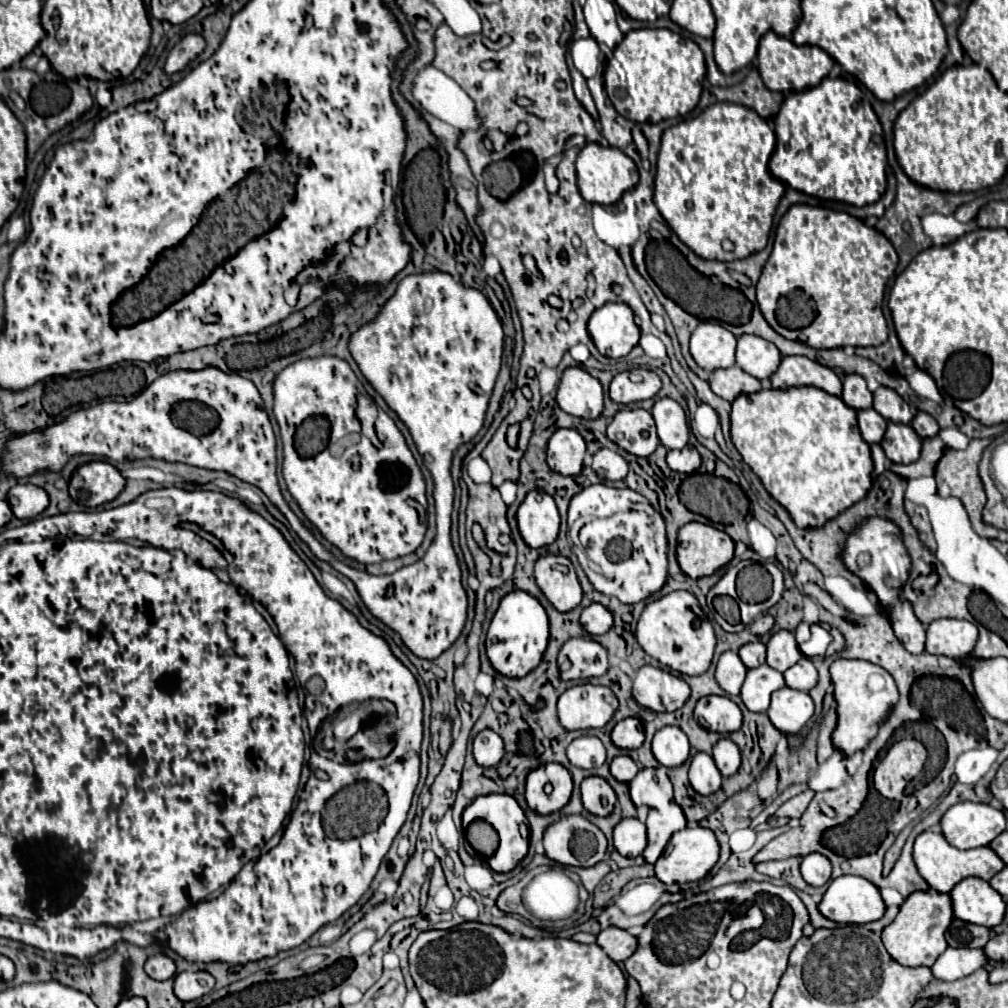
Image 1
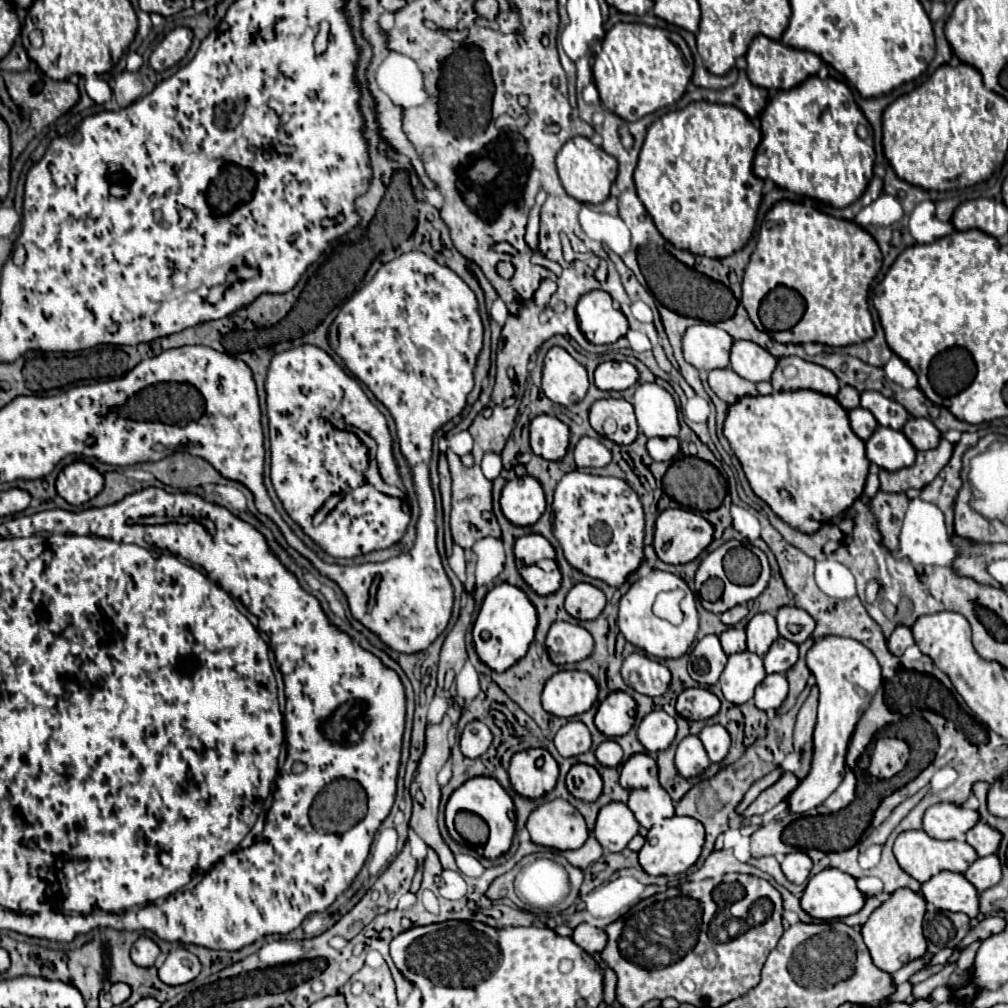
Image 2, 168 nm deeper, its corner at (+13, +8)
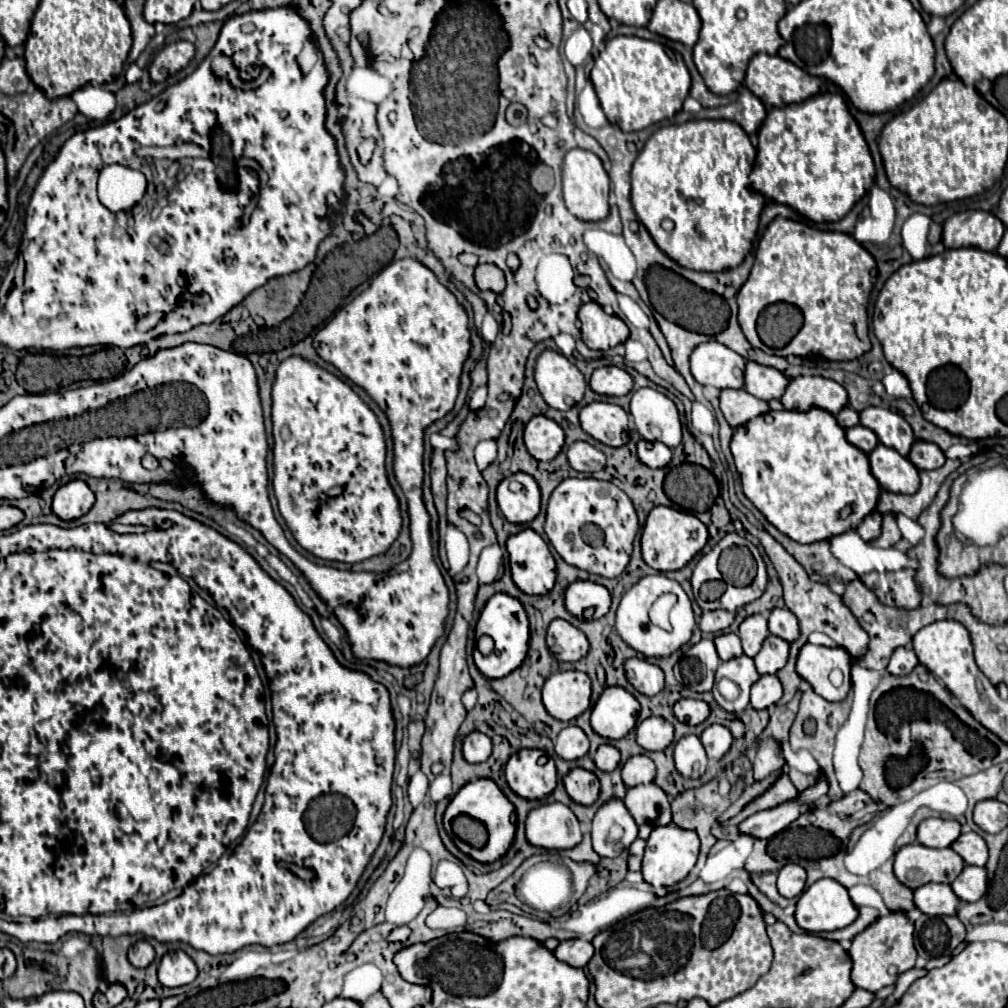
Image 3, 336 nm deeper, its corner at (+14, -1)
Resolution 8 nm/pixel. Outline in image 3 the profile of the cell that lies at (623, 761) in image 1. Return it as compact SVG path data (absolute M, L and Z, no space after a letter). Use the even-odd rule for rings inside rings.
M602 744L594 754L594 764L604 772L612 772L620 764L620 752L612 744Z

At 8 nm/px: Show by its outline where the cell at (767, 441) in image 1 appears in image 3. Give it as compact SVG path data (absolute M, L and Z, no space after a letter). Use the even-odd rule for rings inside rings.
M770 410L736 428L730 448L746 498L764 514L770 524L796 542L812 544L830 540L848 530L856 530L860 522L876 510L880 484L870 472L868 456L846 440L844 428L840 428L836 418L826 410Z

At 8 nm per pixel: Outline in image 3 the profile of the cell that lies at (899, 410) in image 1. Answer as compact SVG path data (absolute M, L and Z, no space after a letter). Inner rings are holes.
M874 406L866 408L864 412L860 412L860 424L870 428L884 446L898 450L904 458L908 456L912 444L916 442L910 424L898 412L892 410Z

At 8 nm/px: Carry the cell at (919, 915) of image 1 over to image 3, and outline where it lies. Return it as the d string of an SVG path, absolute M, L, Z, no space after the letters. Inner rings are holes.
M890 912L888 916L880 916L852 940L848 954L852 958L852 982L856 984L856 988L878 992L884 986L892 986L898 974L914 968L914 926L906 920L906 914L902 912Z

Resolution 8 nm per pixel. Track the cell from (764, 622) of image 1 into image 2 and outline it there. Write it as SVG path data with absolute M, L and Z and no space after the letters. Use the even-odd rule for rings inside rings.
M737 605L737 607L733 607L733 609L729 609L727 613L723 613L721 615L721 621L725 623L725 625L729 625L729 627L733 627L733 625L737 625L745 615L749 613L749 609L747 609L747 605Z

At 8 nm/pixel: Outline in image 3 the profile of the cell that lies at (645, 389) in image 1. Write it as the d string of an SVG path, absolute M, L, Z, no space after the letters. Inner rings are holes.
M602 366L592 372L590 388L606 396L624 396L632 390L632 376L616 366Z

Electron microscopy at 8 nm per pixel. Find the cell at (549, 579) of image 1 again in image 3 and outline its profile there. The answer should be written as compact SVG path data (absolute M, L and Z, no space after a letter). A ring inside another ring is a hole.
M524 528L506 540L512 580L526 594L548 594L556 580L556 562L548 544L532 530Z

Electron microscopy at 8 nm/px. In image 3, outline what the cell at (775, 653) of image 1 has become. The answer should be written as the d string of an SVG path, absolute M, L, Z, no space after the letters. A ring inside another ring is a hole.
M760 614L744 618L744 622L740 624L740 630L738 630L738 636L742 640L744 654L754 658L758 654L758 650L762 648L762 642L768 636L768 622L766 622L766 618L760 616Z

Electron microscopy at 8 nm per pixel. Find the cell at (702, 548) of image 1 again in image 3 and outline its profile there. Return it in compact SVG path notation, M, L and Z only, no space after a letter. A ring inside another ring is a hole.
M654 506L642 530L642 558L650 568L658 572L680 570L704 548L706 540L708 530L694 514L672 506Z

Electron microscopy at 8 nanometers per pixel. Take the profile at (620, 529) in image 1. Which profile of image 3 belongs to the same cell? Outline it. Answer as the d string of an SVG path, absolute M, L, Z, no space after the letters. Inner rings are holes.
M568 478L554 488L548 500L544 530L556 552L568 564L604 578L618 578L632 554L632 542L638 534L638 516L626 492L612 482Z

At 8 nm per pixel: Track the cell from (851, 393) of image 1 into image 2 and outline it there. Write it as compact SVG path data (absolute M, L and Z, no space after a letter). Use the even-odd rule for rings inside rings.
M843 385L835 397L843 409L851 411L855 407L859 407L859 391L855 387L849 387L849 385Z

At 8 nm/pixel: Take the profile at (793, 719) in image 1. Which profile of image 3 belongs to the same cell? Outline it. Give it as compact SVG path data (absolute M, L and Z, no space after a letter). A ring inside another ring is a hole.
M762 676L756 684L752 684L752 698L750 704L756 710L764 710L764 708L772 708L780 696L782 696L782 684L776 676Z

